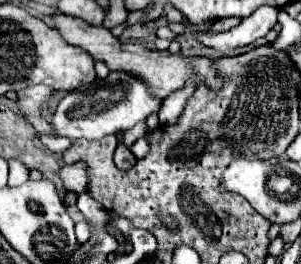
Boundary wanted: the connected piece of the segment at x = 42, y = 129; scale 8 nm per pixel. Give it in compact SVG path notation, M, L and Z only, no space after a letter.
M42 84L28 86L18 92L20 100L17 104L20 113L26 116L31 124L34 124L36 132L58 136L52 126L48 126L48 130L46 130L46 120L42 116L42 108L46 106L46 100L50 94L52 94L52 88L46 88Z

